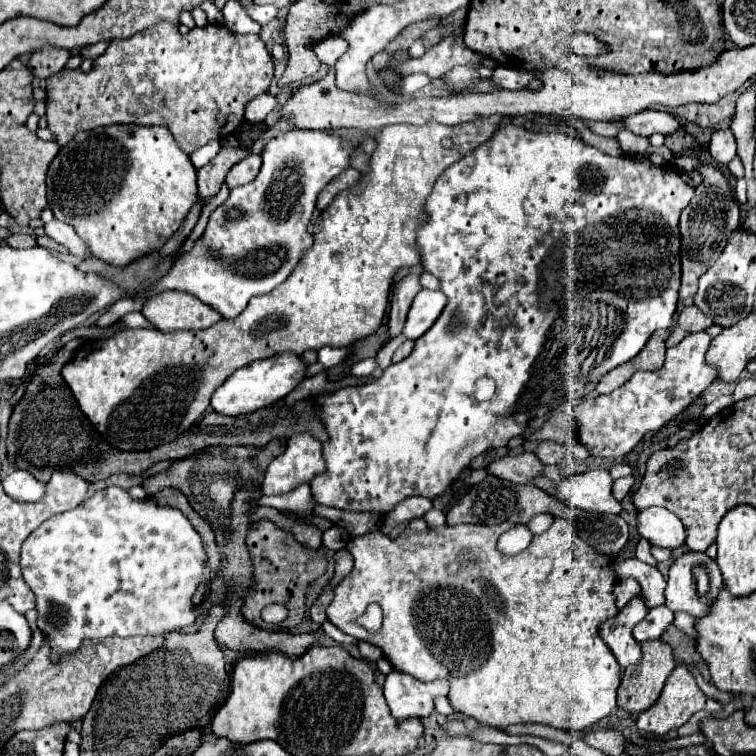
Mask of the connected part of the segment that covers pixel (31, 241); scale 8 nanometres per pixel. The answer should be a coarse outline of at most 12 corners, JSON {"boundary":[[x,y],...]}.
{"boundary":[[16,233],[8,239],[14,249],[28,249],[36,245],[30,233]]}

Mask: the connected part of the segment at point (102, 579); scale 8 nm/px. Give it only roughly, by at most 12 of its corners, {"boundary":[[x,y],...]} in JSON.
{"boundary":[[116,485],[22,543],[54,663],[164,635],[212,579],[182,511]]}

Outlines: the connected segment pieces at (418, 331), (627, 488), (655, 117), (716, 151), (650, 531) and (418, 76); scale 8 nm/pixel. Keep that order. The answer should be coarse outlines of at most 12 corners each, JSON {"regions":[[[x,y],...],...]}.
{"regions":[[[420,289],[404,335],[422,337],[446,305],[442,291]],[[634,477],[614,481],[612,493],[622,501],[636,483]],[[652,109],[624,117],[632,133],[666,137],[680,129],[672,113]],[[730,129],[716,131],[710,155],[728,165],[736,157],[736,139]],[[664,507],[638,513],[638,533],[654,547],[678,549],[682,521]],[[422,73],[404,77],[400,91],[406,95],[432,83]]]}

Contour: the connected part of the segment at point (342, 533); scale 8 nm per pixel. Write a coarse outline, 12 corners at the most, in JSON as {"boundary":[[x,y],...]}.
{"boundary":[[333,525],[323,532],[326,548],[338,551],[345,548],[348,533]]}

